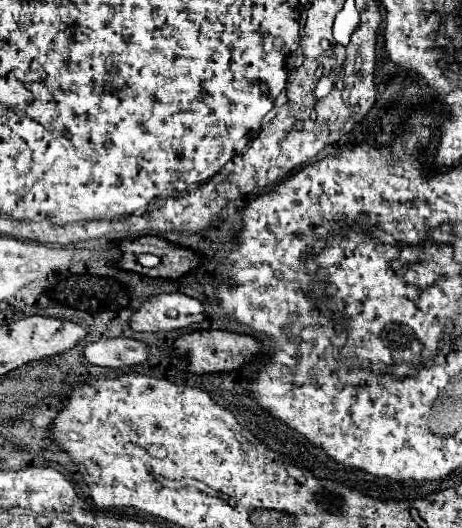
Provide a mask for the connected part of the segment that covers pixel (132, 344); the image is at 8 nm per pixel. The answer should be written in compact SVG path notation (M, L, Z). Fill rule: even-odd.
M107 338L91 342L83 356L97 366L107 368L123 368L123 366L139 366L149 358L149 346L141 340L133 338Z

